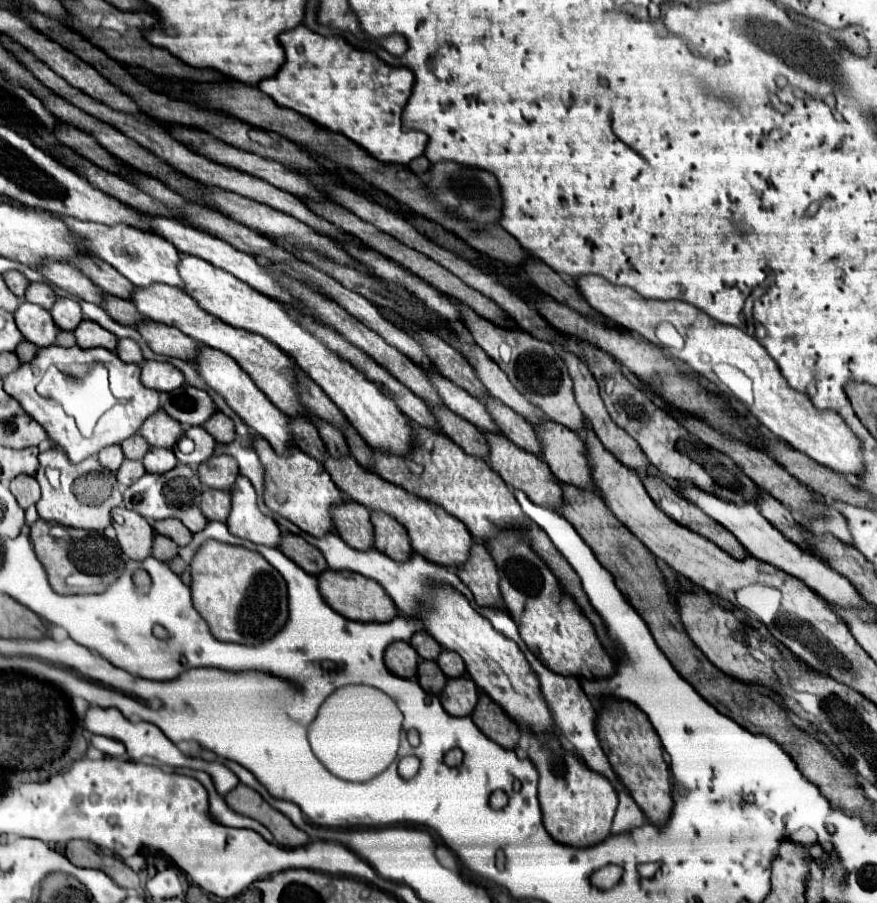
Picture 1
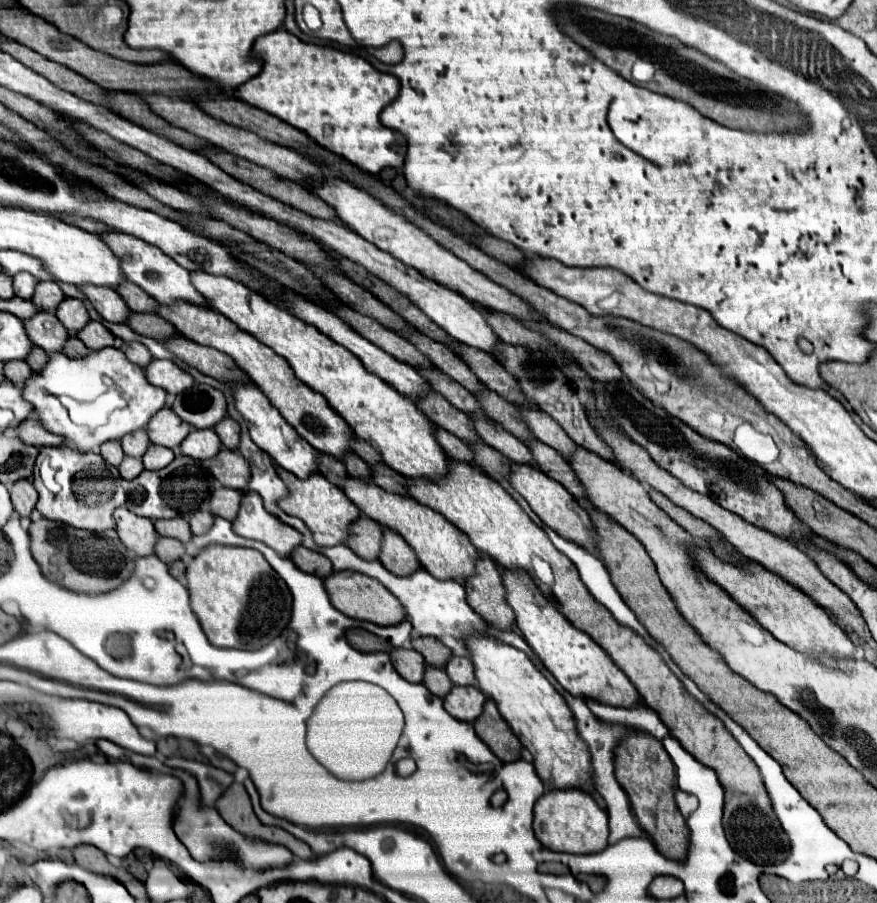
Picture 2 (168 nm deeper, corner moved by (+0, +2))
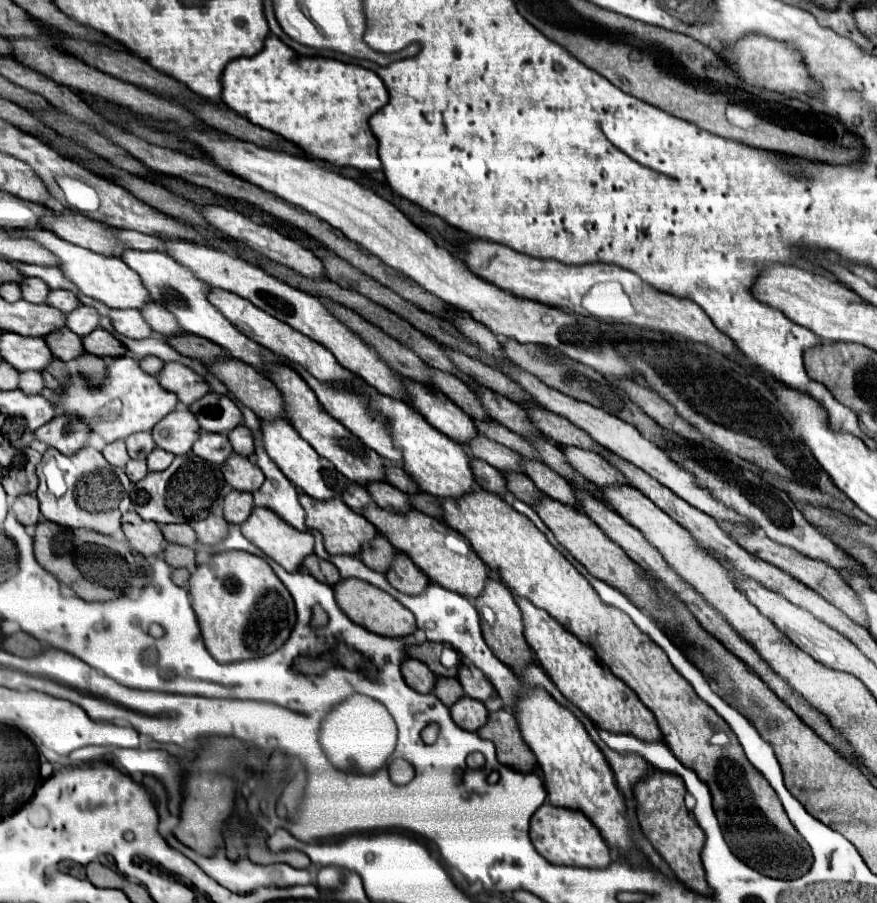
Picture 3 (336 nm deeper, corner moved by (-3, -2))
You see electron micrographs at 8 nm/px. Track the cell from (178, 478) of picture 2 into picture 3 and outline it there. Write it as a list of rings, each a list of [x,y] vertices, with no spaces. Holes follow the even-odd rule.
[[[176,456],[166,470],[148,472],[146,478],[134,484],[132,506],[144,520],[152,520],[158,524],[194,522],[212,512],[212,506],[220,496],[220,486],[220,474],[210,462],[198,456]]]

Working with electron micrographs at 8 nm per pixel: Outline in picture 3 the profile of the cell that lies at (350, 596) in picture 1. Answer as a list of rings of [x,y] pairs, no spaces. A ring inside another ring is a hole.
[[[346,578],[340,580],[334,586],[334,594],[336,594],[336,602],[338,606],[344,610],[344,614],[364,626],[366,630],[374,632],[374,634],[382,634],[382,636],[390,636],[390,638],[402,638],[408,634],[414,634],[416,624],[414,624],[414,614],[408,612],[398,600],[394,600],[390,594],[382,592],[380,588],[374,588],[372,584],[366,584],[364,580],[356,580],[356,578]]]

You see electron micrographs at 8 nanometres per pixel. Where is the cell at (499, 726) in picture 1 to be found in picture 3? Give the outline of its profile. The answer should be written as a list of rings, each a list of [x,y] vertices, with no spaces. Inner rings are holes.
[[[506,708],[496,710],[488,716],[486,726],[482,726],[476,732],[480,738],[494,742],[498,762],[514,768],[516,772],[532,772],[536,766],[536,756],[528,748],[528,744],[522,740],[518,722],[514,714]]]

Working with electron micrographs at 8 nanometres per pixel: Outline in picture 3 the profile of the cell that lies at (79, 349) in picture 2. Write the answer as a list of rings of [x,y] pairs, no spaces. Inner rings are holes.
[[[84,354],[82,358],[78,358],[78,372],[86,374],[86,376],[94,376],[94,378],[102,378],[102,374],[106,372],[106,360],[104,358],[96,358],[92,354]]]

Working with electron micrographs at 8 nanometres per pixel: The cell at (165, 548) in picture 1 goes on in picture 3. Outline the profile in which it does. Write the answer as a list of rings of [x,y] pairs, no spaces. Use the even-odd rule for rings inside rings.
[[[168,544],[164,550],[164,560],[172,568],[188,568],[194,564],[194,548],[180,546],[180,544]]]

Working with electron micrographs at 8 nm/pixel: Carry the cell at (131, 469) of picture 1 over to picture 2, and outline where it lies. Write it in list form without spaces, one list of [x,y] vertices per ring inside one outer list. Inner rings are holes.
[[[125,456],[121,466],[119,466],[119,474],[125,478],[125,480],[133,480],[135,476],[139,476],[139,472],[143,472],[143,464],[141,464],[141,458],[133,458],[133,456]]]

